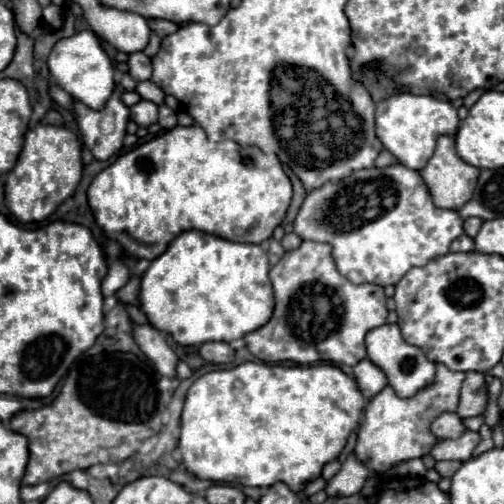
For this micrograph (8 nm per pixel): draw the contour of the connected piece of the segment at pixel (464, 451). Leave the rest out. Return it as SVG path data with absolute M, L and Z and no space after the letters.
M467 430L457 440L441 440L437 446L433 446L431 456L435 460L461 460L461 462L465 462L471 458L471 454L479 442L481 442L479 432Z

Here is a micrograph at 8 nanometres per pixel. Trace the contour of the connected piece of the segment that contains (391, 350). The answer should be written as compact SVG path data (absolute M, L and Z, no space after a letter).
M383 324L379 328L369 330L365 336L365 348L367 348L367 358L377 368L383 370L389 386L393 386L393 390L401 398L415 396L419 390L423 390L425 386L429 386L435 380L435 364L431 360L427 360L423 350L419 350L417 346L411 346L403 340L397 324Z

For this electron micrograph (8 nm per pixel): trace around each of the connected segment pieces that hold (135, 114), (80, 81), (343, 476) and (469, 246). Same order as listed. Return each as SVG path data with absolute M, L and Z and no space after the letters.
M141 100L139 104L131 106L131 120L135 120L139 126L151 126L157 122L157 104Z
M91 30L77 32L69 38L61 38L51 54L49 54L49 72L51 80L61 86L65 92L69 92L73 98L79 98L79 102L91 106L93 110L99 110L103 102L111 96L111 90L115 88L115 70L111 66L109 56L99 44L99 38Z
M349 454L349 458L341 464L341 470L327 482L325 490L329 496L353 496L363 488L367 476L367 466L355 454Z
M467 234L459 236L453 244L451 244L451 252L471 252L473 250L473 238L469 238Z

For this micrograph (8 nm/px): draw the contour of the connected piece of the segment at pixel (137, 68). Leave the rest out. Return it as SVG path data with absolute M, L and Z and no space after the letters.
M135 52L129 56L129 74L135 82L143 82L143 80L149 80L151 78L151 72L153 72L153 66L151 66L151 58L147 58L143 52Z

